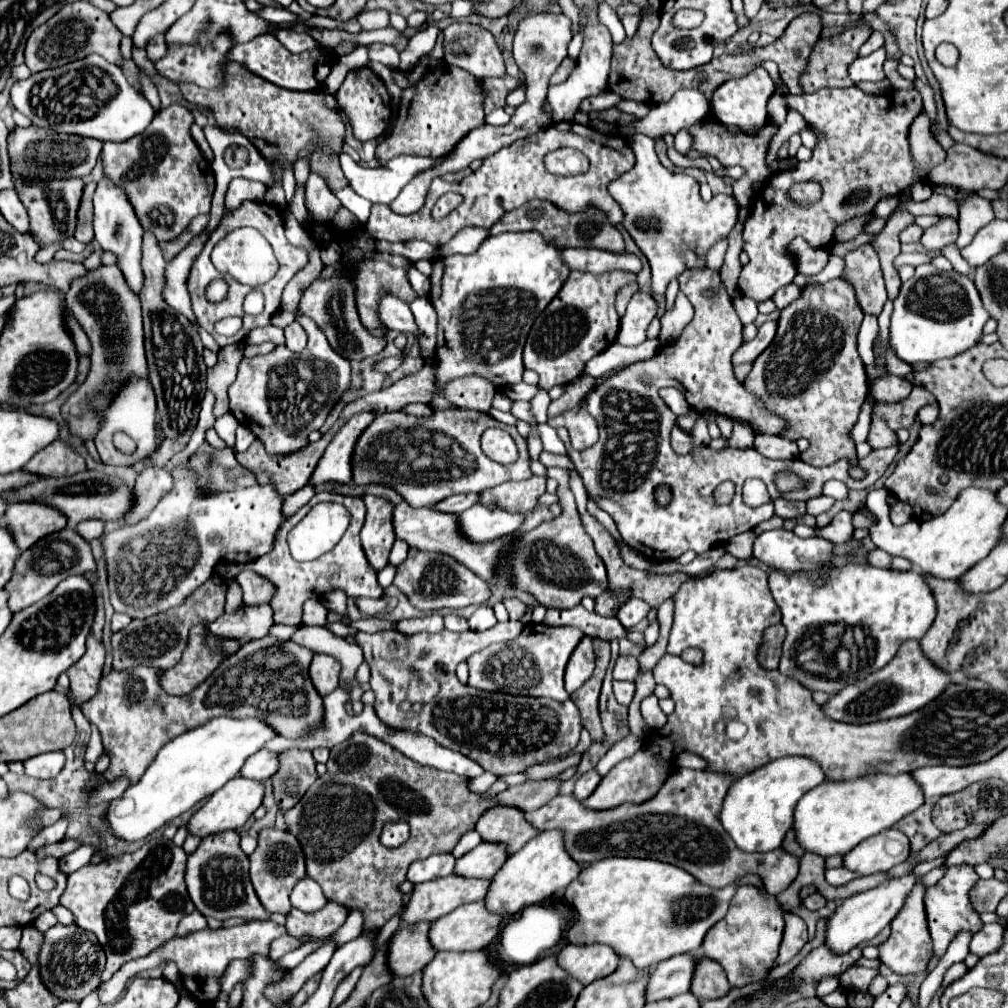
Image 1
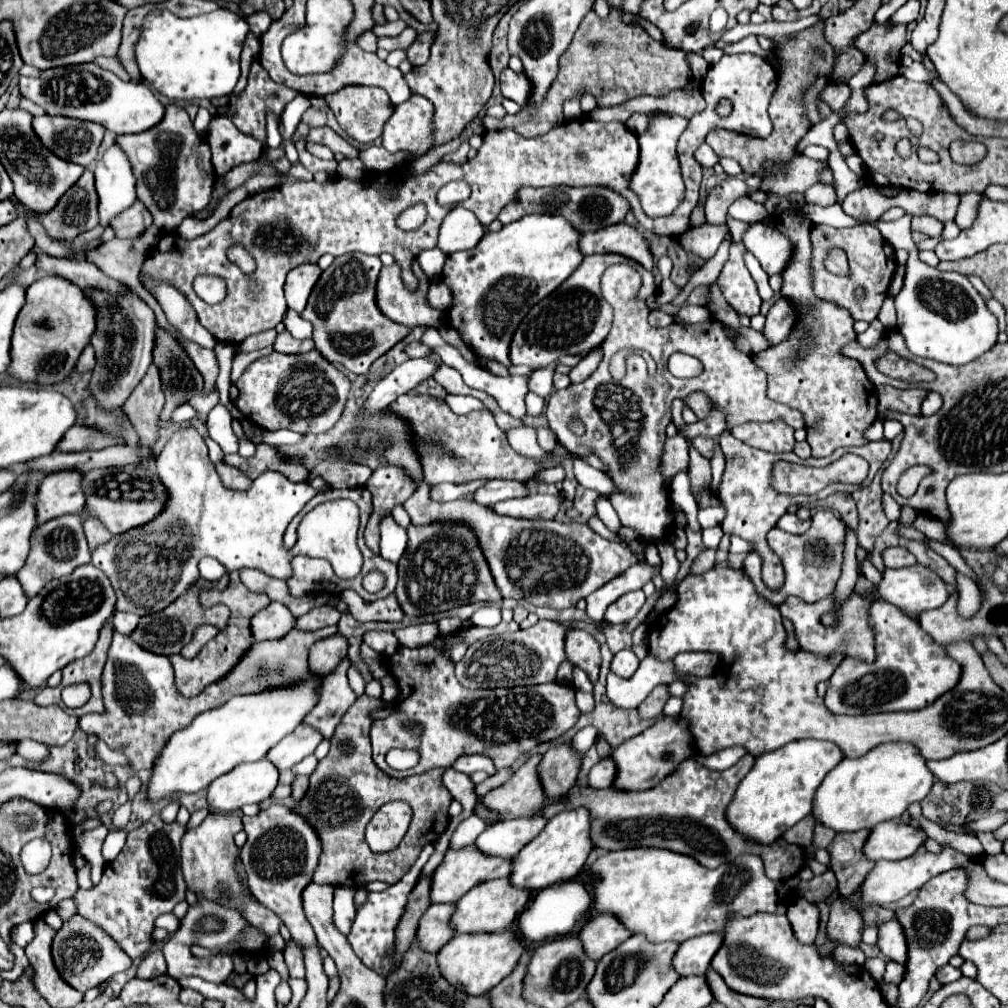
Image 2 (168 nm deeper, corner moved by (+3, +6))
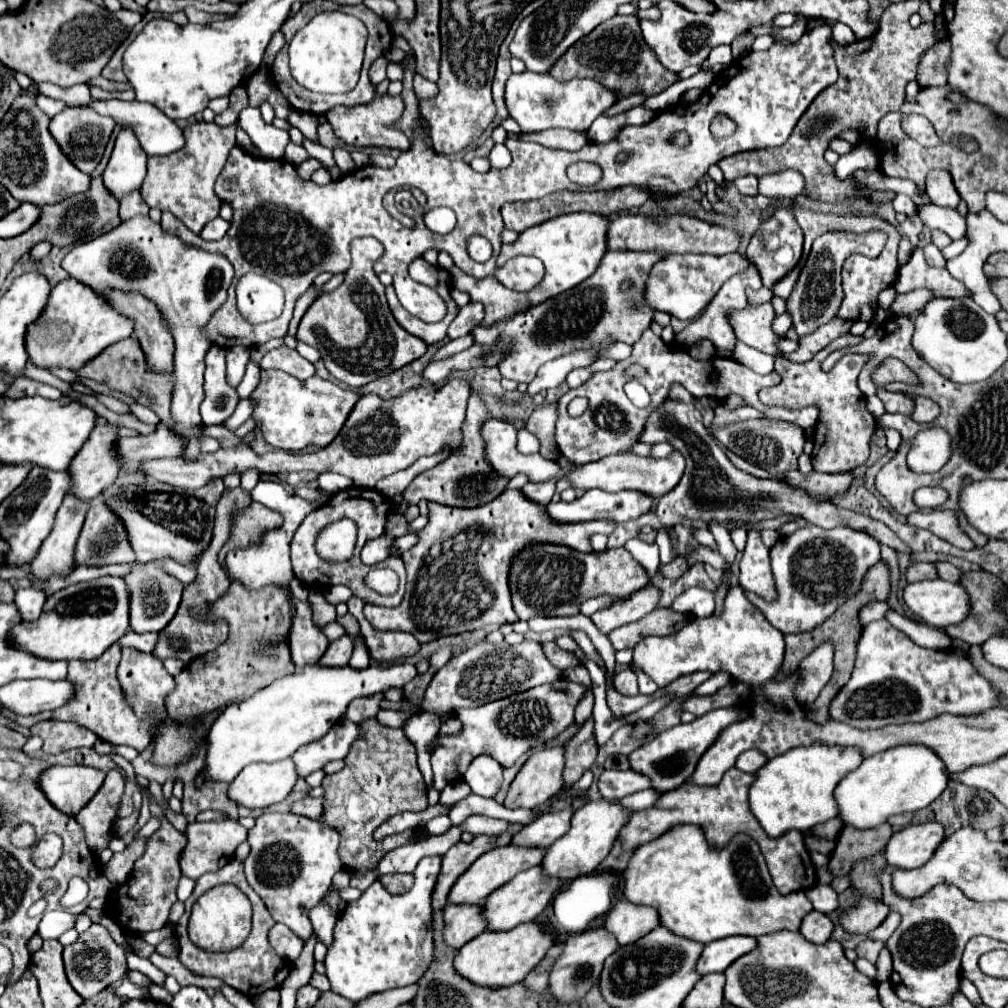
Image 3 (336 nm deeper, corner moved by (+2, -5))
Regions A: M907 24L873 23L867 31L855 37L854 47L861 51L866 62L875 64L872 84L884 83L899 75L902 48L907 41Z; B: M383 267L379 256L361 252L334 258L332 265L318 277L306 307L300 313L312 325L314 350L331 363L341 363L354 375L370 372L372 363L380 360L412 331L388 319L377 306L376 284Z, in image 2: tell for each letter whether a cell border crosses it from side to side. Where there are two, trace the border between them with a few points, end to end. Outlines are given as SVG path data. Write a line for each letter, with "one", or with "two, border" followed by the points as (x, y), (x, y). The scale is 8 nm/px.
A: one
B: one

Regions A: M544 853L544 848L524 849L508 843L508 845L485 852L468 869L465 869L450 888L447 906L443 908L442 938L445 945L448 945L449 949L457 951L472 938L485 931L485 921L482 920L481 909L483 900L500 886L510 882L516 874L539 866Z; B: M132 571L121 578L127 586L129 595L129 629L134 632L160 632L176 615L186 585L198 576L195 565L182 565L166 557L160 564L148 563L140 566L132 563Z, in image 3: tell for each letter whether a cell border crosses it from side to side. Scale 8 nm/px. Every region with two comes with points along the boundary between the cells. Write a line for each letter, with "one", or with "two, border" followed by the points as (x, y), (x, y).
A: two, border (447, 904), (464, 904), (480, 904)
B: two, border (160, 564), (159, 566), (163, 570), (185, 585)

